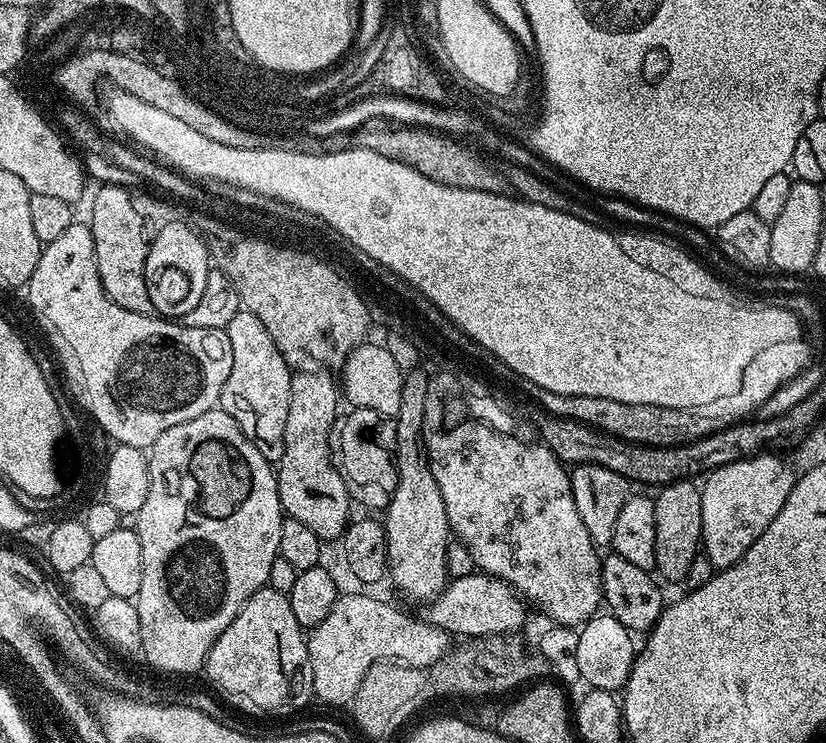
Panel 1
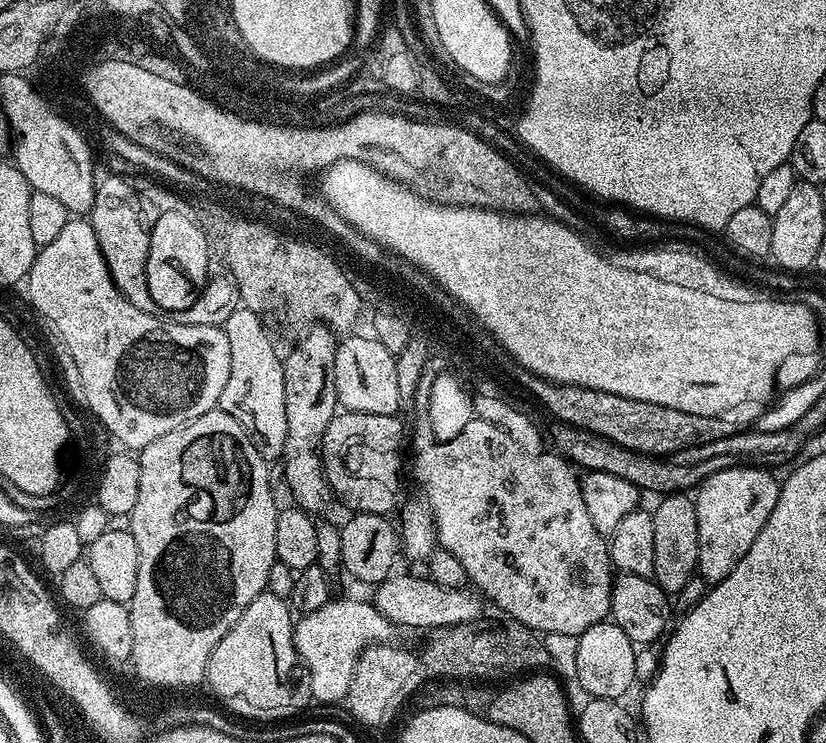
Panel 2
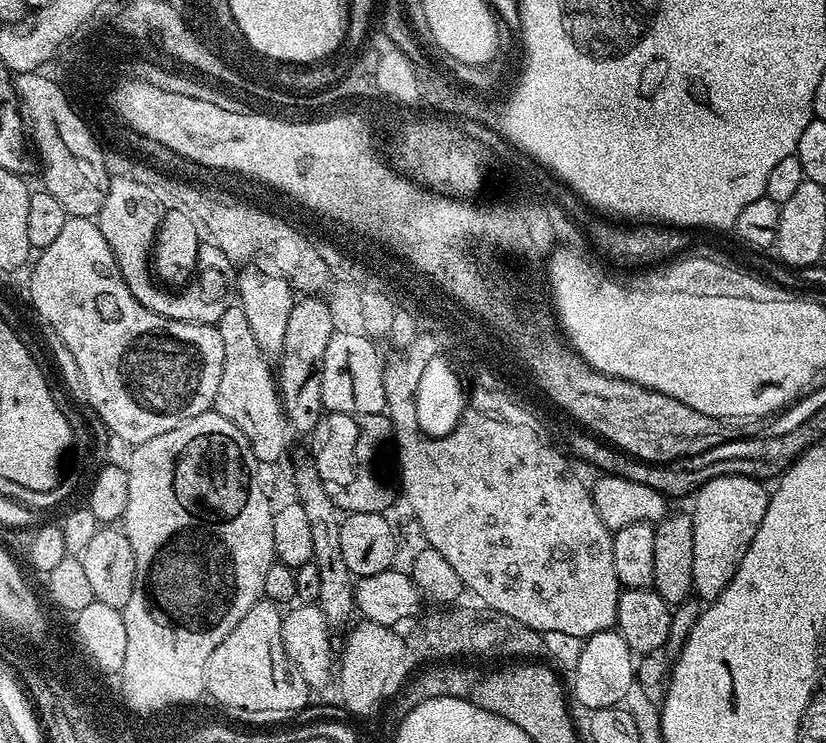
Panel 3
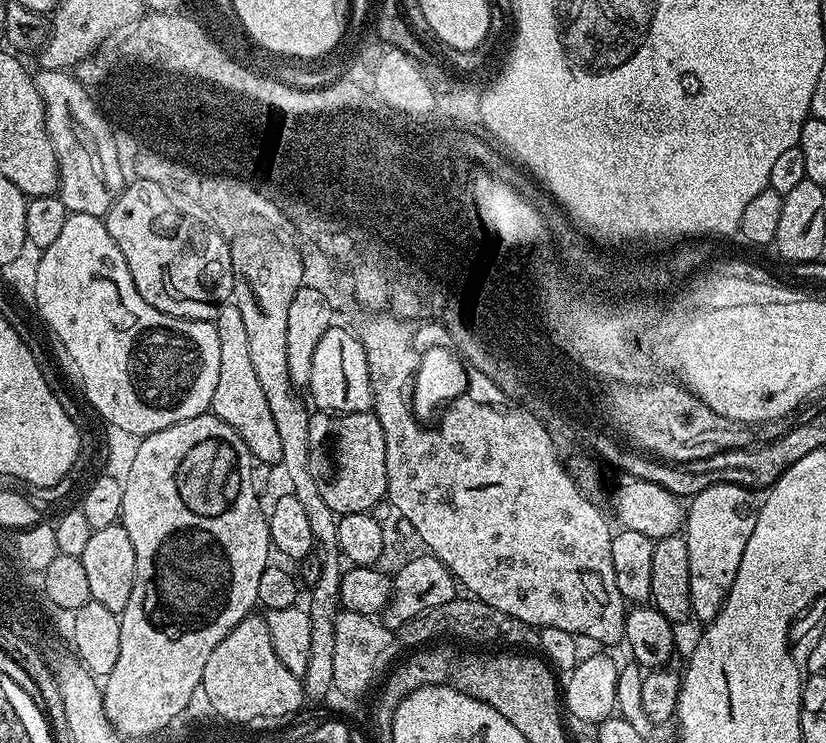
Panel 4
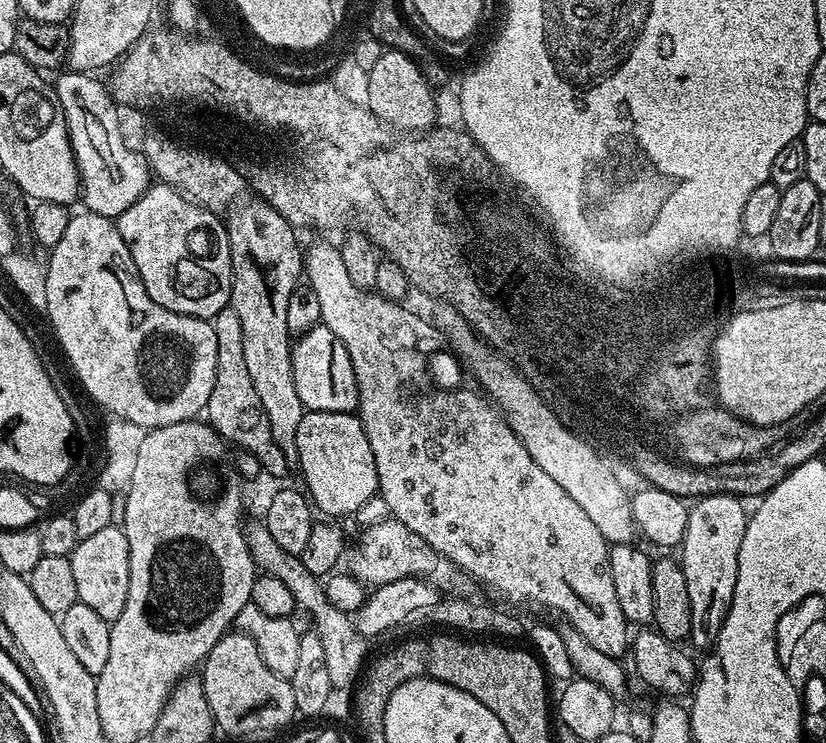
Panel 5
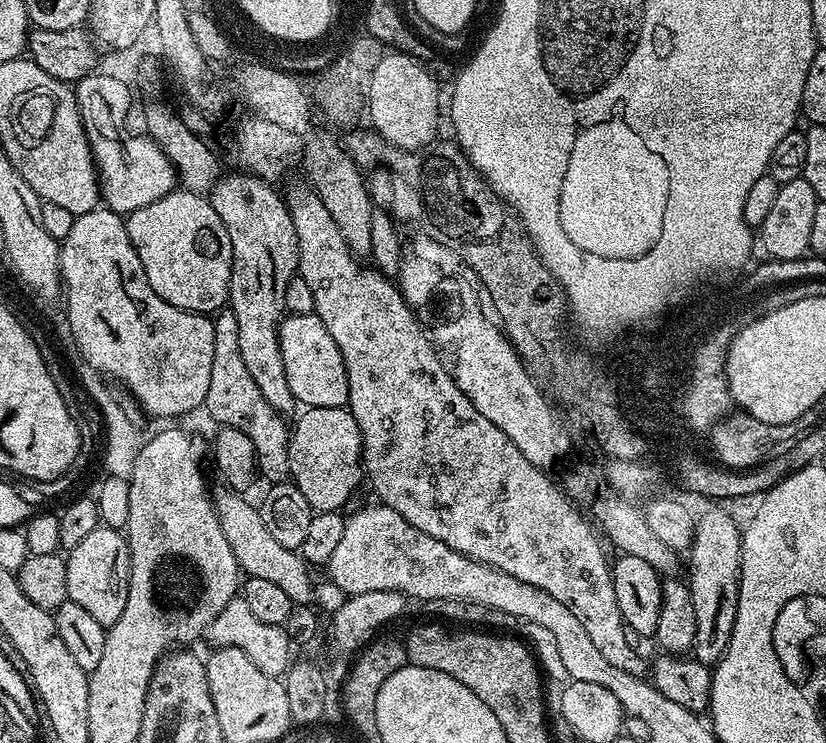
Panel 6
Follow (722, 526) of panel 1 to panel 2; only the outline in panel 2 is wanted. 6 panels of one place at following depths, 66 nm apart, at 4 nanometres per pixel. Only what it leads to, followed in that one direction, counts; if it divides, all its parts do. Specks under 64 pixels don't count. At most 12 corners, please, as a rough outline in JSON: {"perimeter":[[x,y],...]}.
{"perimeter":[[727,468],[695,489],[698,575],[738,566],[778,502],[766,468]]}

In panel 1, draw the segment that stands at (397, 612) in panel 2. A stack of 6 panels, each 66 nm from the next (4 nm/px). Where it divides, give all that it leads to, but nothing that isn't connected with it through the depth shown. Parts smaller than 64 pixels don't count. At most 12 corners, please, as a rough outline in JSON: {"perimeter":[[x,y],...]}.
{"perimeter":[[476,570],[445,584],[429,624],[453,638],[519,633],[526,604]]}

